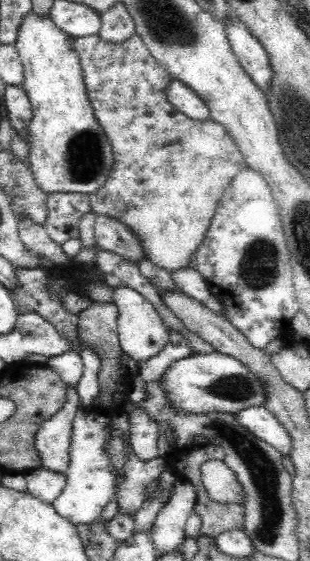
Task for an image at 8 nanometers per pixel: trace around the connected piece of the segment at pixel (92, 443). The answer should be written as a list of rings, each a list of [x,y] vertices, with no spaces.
[[[88,347],[79,350],[84,364],[84,371],[77,385],[77,392],[81,398],[80,406],[73,421],[73,435],[71,435],[69,471],[66,475],[66,488],[57,497],[52,507],[63,518],[73,524],[88,524],[97,520],[105,505],[114,495],[115,474],[105,454],[106,442],[110,435],[106,431],[111,421],[111,413],[96,411],[94,400],[99,394],[98,374],[100,371],[100,357],[97,352]]]

